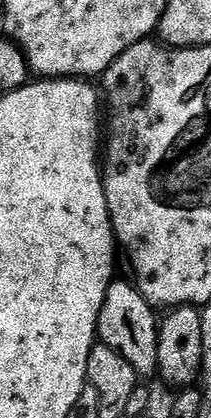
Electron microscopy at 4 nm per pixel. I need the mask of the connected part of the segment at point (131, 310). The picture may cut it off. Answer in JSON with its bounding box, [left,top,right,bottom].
[97,279,160,379]

